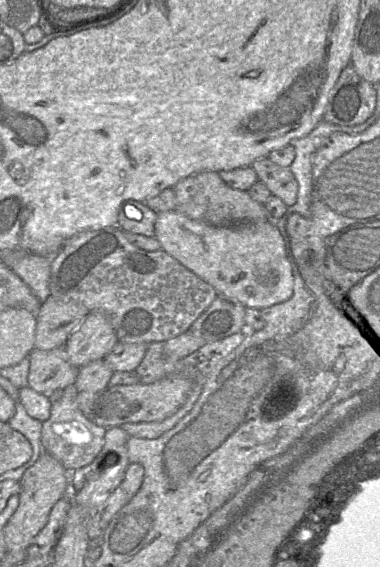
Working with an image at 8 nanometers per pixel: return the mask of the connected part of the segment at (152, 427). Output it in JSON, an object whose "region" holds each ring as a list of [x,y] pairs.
{"region":[[[195,382],[193,390],[186,402],[173,415],[162,421],[125,423],[120,425],[120,427],[124,429],[130,437],[145,439],[158,438],[165,432],[171,430],[185,415],[191,411],[200,396],[201,389],[202,387]]]}

